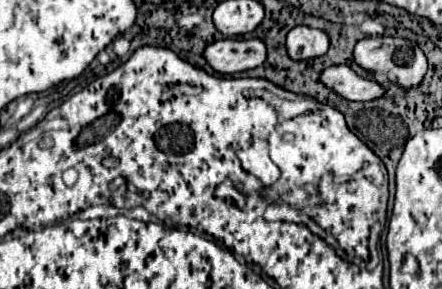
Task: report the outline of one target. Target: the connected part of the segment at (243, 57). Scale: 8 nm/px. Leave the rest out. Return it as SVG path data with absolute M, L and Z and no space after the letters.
M221 39L207 45L203 57L213 71L233 75L259 67L267 57L267 49L261 39Z

